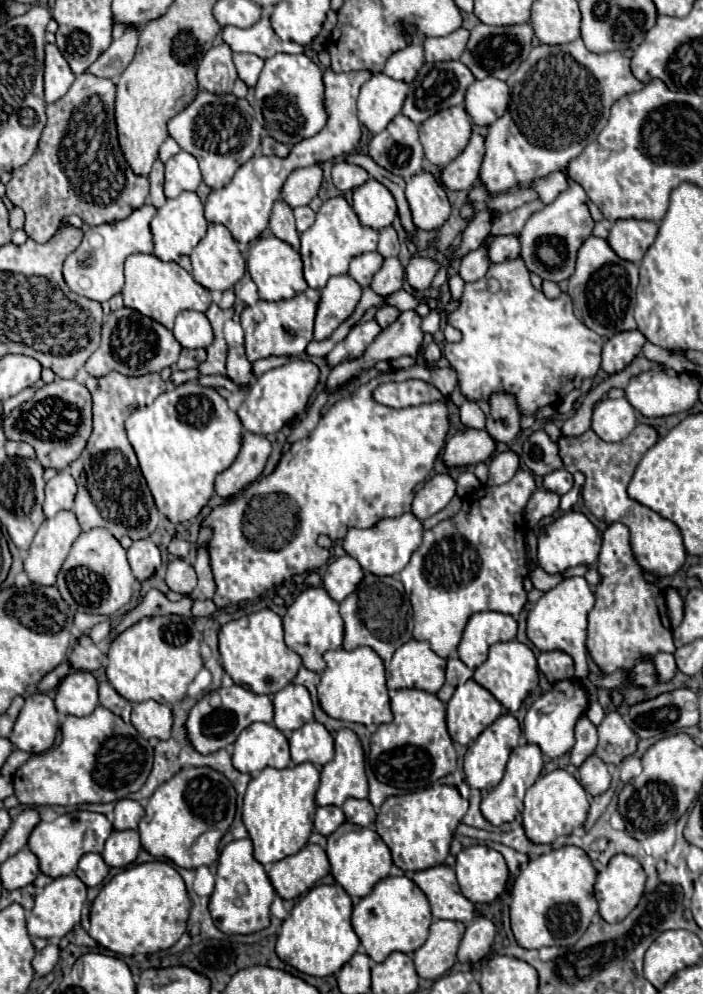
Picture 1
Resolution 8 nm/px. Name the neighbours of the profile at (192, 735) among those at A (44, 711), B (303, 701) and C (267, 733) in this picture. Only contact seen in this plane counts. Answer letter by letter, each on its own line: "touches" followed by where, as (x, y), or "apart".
A: apart
B: touches (272, 710)
C: touches (248, 726)

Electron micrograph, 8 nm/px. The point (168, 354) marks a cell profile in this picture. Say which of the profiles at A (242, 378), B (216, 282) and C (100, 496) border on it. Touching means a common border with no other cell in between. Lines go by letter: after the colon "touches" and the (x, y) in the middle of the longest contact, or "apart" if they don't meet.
A: apart
B: apart
C: touches (123, 374)

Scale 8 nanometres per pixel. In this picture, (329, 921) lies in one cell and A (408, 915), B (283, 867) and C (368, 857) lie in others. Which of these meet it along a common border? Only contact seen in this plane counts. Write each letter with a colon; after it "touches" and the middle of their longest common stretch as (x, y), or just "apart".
A: touches (353, 927)
B: touches (306, 892)
C: touches (345, 890)

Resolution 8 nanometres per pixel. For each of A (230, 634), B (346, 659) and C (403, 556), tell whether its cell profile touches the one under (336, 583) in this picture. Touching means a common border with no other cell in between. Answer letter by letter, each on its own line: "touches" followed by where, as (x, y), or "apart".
A: apart
B: apart
C: touches (357, 561)

